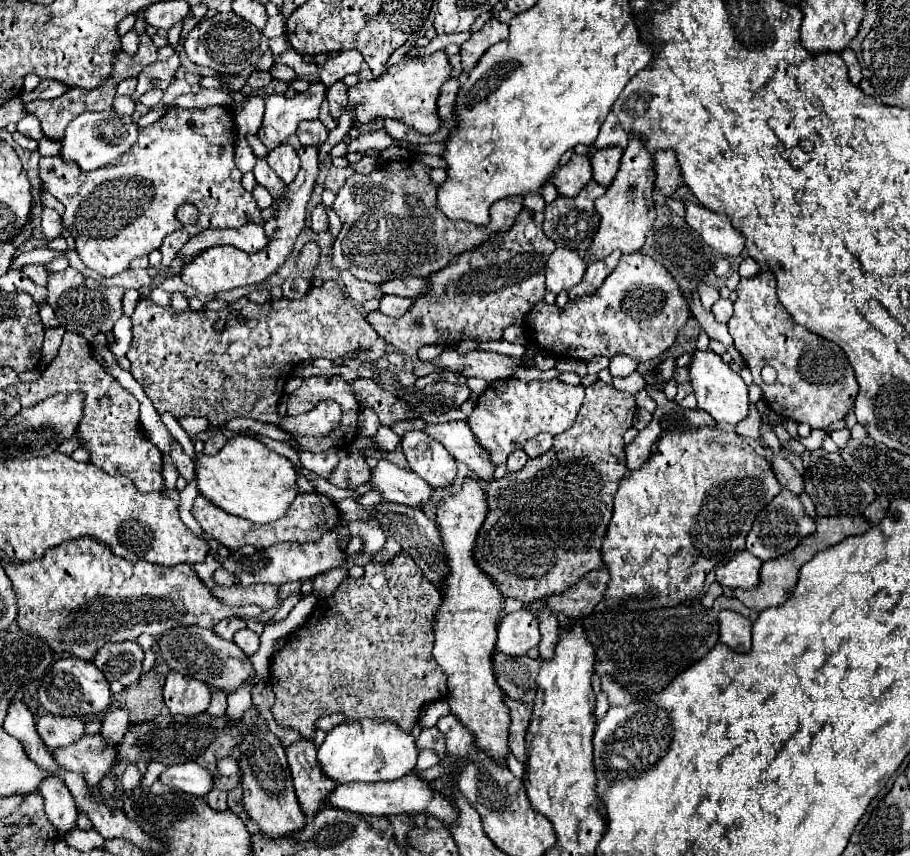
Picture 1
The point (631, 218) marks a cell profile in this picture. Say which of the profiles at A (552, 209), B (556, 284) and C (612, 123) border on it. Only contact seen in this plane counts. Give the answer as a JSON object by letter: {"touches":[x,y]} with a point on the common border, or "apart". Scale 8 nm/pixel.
{"A":{"touches":[599,221]},"B":{"touches":[583,258]},"C":{"touches":[627,141]}}

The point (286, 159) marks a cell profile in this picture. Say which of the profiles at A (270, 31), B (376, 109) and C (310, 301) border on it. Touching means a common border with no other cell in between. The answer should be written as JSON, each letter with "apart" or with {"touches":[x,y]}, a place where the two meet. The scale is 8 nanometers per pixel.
{"A":"apart","B":"apart","C":"apart"}

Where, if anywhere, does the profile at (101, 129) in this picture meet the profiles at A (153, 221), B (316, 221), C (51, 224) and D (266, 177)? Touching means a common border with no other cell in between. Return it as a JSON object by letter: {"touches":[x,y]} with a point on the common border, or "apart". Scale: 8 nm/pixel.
{"A":{"touches":[101,167]},"B":"apart","C":"apart","D":"apart"}

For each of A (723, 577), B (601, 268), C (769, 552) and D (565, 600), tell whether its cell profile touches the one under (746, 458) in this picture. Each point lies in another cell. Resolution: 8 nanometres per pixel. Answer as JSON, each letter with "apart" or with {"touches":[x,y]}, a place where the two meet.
{"A":{"touches":[730,558]},"B":"apart","C":{"touches":[757,515]},"D":{"touches":[607,583]}}

